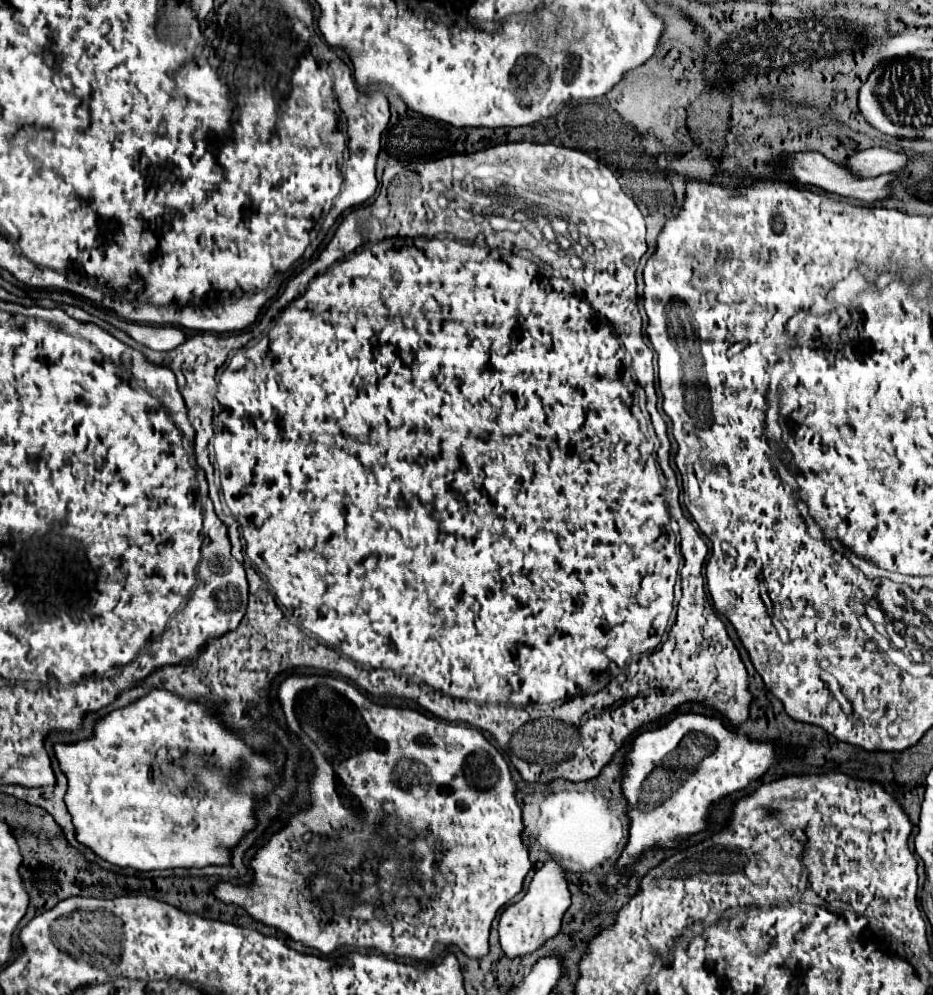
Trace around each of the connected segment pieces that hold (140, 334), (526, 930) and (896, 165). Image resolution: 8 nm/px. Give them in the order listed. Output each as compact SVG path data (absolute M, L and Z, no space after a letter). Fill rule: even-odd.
M117 320L117 328L125 330L133 340L151 350L173 350L175 346L185 342L183 330L175 326L149 326L149 324Z
M553 860L545 862L543 868L539 868L535 872L527 894L517 904L507 906L501 914L499 942L501 942L505 956L509 960L515 960L515 958L521 958L521 956L527 956L527 954L539 950L547 940L551 940L559 932L561 918L563 918L565 910L569 908L569 904L571 904L571 896L567 890L563 868L559 864L555 864Z
M869 148L855 152L843 164L847 166L847 170L851 170L851 174L859 174L859 178L863 178L863 176L879 176L895 172L903 168L907 160L909 158L901 152L893 152L887 148Z

